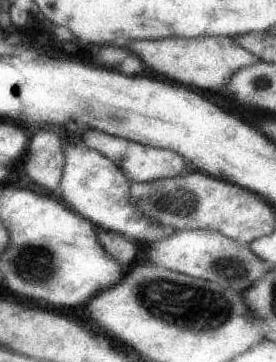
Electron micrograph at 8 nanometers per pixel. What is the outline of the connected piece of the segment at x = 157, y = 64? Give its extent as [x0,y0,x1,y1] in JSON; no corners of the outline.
[129,36,259,90]

